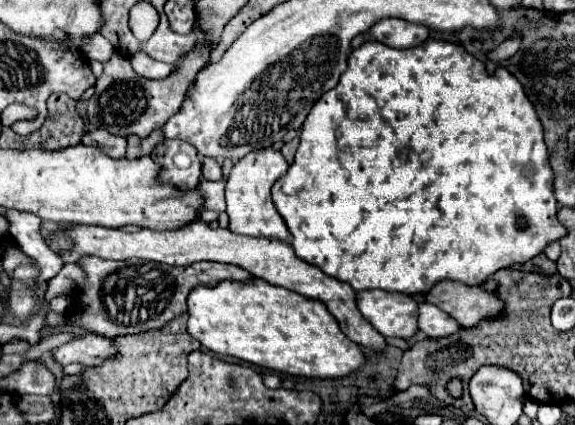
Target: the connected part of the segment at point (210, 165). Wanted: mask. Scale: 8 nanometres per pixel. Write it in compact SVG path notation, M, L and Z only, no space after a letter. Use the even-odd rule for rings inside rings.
M203 158L203 178L205 180L221 180L221 166L215 158Z

